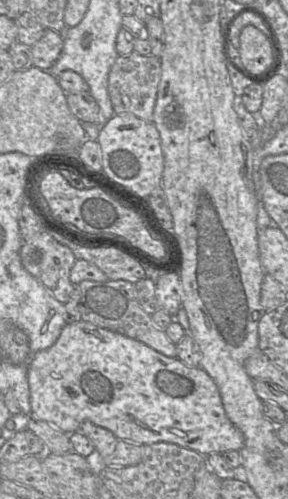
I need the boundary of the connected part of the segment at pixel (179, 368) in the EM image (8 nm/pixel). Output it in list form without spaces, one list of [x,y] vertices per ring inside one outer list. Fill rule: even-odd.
[[[83,320],[68,323],[63,328],[57,341],[51,347],[31,355],[26,363],[26,367],[32,414],[64,433],[73,433],[77,431],[83,421],[90,421],[94,425],[112,432],[118,440],[125,440],[139,445],[166,442],[196,451],[203,456],[212,453],[222,454],[228,451],[239,452],[244,445],[243,434],[226,416],[219,390],[211,377],[203,369],[200,367],[190,367],[178,358],[167,357],[138,340],[100,328]]]

